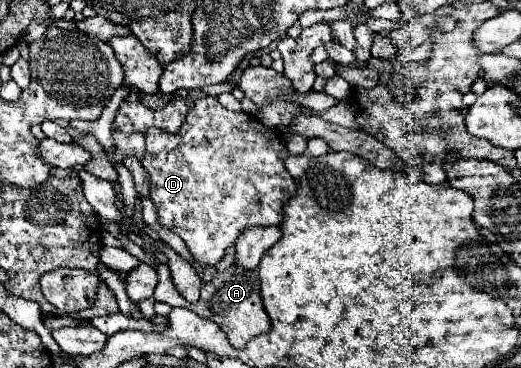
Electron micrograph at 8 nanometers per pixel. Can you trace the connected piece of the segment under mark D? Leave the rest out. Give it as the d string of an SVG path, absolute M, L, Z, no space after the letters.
M202 97L190 105L186 123L180 125L176 133L150 127L144 135L146 155L142 165L150 173L150 197L158 207L158 221L162 227L182 237L188 251L202 267L216 265L246 227L270 227L282 223L284 205L294 197L296 183L284 167L288 149L276 129L266 127L248 113L224 109L216 97Z

